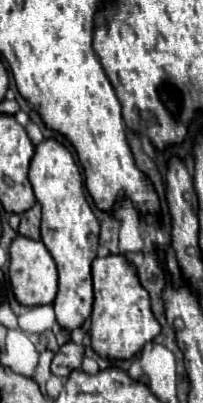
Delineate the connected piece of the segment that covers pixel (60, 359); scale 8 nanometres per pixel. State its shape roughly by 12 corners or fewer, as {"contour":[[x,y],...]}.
{"contour":[[66,342],[52,360],[52,374],[68,378],[80,368],[82,346]]}

